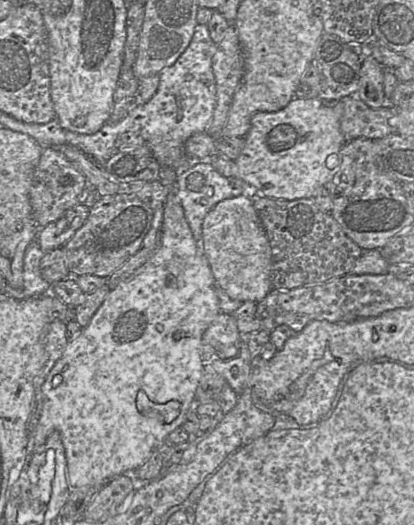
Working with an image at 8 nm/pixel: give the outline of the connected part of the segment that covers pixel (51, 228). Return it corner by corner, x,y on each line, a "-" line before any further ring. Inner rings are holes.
78,204
66,211
58,220
40,228
36,237
40,248
46,253
62,247
83,226
89,212
90,207

